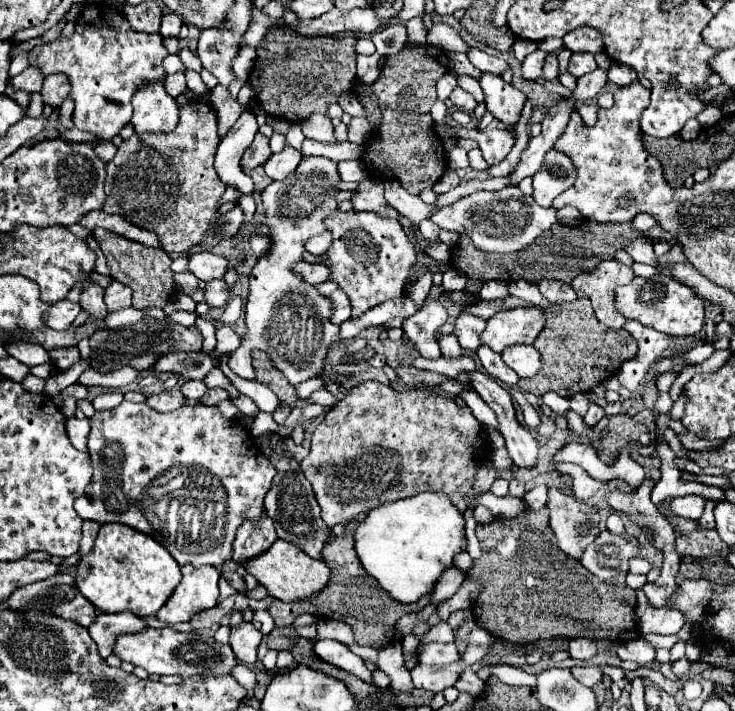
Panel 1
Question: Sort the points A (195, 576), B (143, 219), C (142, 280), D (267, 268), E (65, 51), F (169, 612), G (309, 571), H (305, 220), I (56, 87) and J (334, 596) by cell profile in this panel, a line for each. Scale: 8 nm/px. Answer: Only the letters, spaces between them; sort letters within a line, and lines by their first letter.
A F
B
C
D H
E
G
I
J

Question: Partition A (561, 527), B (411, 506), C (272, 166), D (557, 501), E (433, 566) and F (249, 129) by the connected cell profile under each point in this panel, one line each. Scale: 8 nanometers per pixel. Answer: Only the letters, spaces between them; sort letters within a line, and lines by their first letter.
A D
B E
C
F

